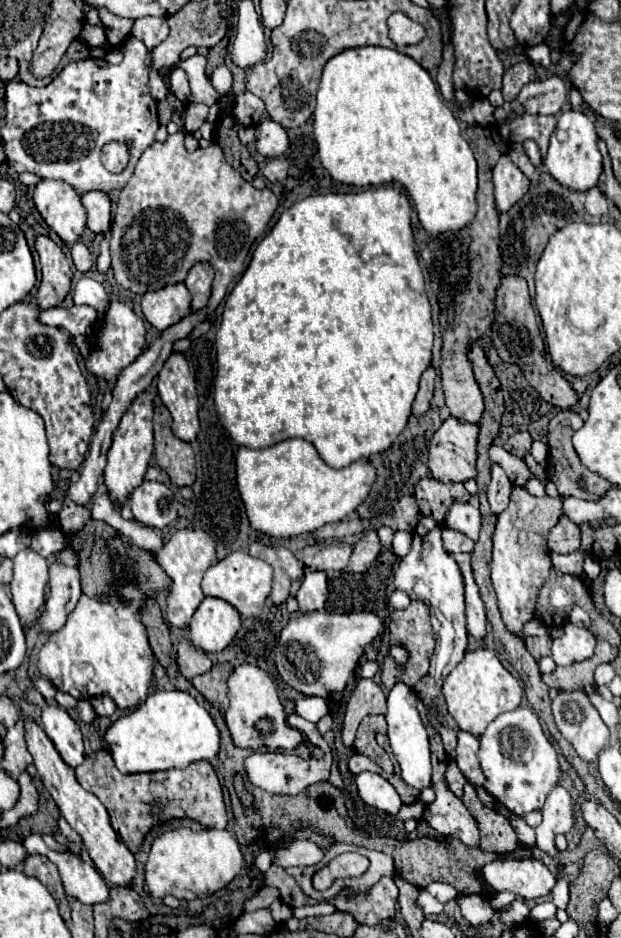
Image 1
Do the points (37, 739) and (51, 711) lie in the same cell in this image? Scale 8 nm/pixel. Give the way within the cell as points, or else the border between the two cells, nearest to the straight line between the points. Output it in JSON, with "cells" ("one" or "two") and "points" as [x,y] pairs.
{"cells":"two","points":[[41,726],[44,733],[48,735],[56,746],[60,757],[70,767],[75,768]]}

